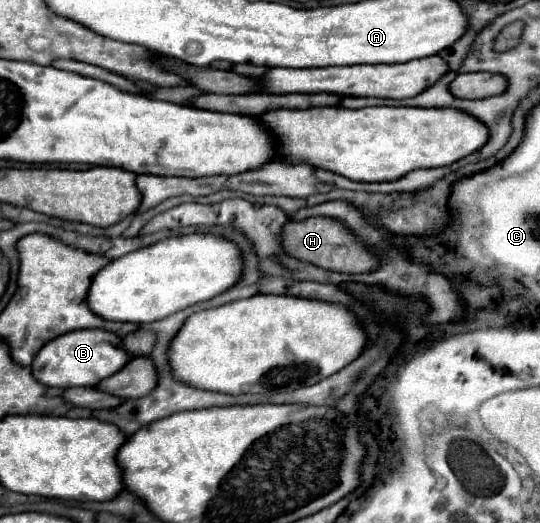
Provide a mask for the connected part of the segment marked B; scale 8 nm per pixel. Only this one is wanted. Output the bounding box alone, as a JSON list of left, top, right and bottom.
[31,330,131,388]

